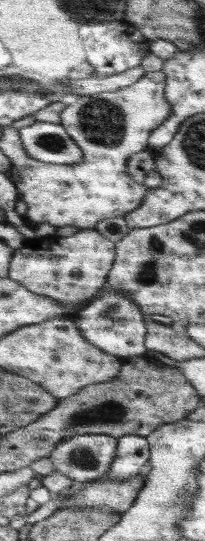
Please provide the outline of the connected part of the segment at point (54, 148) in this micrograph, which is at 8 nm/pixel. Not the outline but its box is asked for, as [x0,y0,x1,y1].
[18,121,83,164]

